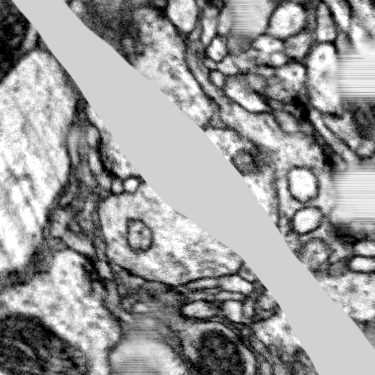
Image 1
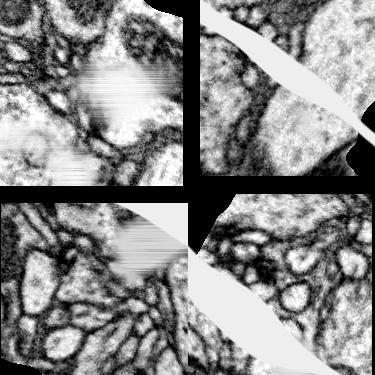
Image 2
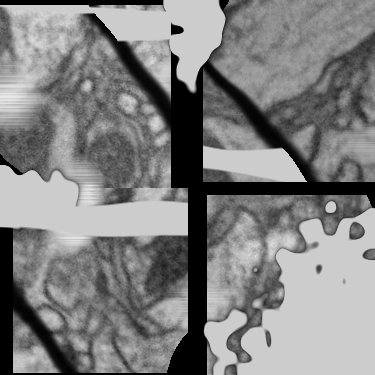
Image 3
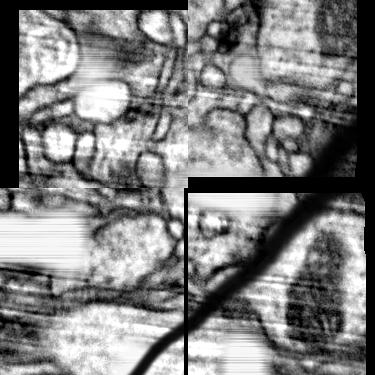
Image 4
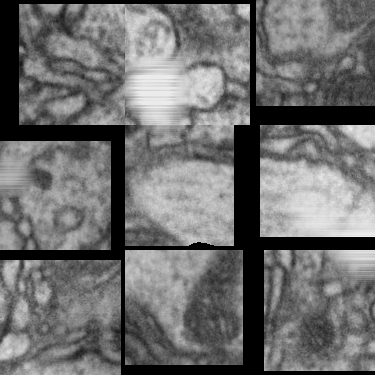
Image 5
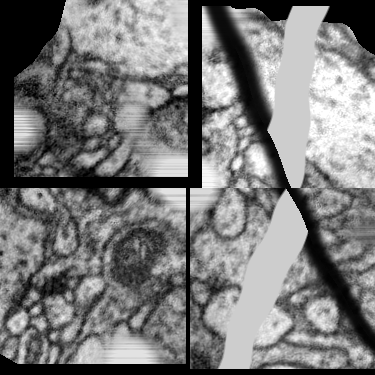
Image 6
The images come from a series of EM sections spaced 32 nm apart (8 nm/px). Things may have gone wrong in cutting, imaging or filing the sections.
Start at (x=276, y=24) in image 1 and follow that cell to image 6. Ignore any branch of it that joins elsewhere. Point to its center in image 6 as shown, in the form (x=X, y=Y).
(x=322, y=311)

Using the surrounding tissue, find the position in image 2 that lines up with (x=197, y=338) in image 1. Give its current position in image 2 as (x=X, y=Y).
(x=27, y=23)

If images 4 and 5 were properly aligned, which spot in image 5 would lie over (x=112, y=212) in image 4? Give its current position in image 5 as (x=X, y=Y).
(x=120, y=77)

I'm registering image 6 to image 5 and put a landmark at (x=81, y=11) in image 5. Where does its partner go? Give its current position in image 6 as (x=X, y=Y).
(x=307, y=284)

